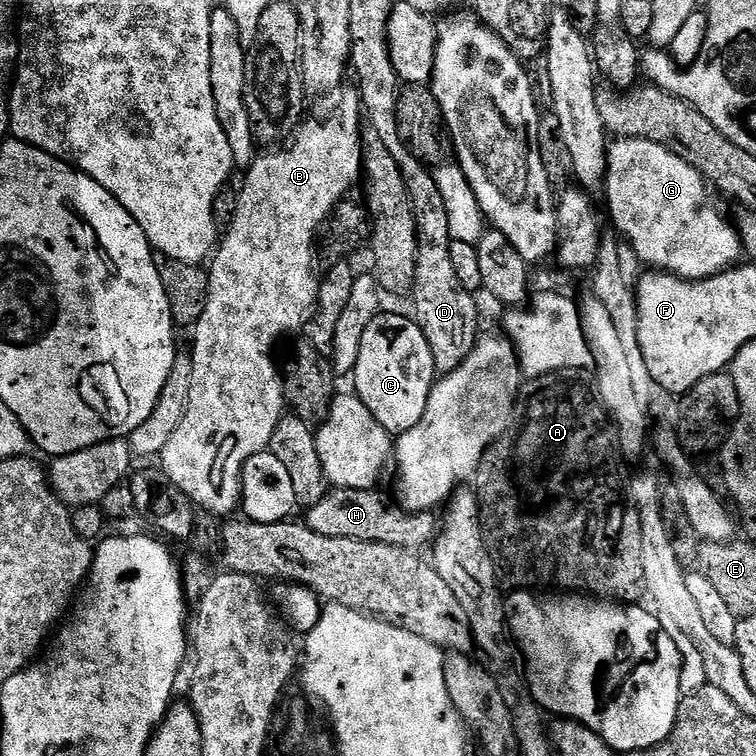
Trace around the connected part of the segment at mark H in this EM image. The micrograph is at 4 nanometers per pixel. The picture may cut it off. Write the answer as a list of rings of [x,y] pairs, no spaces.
[[[332,488],[329,489],[328,493],[320,499],[315,506],[312,508],[307,509],[305,513],[306,518],[304,518],[305,527],[312,530],[312,532],[316,534],[325,535],[326,537],[338,537],[338,538],[354,538],[355,541],[377,541],[380,544],[386,545],[398,545],[400,548],[406,548],[412,552],[421,551],[420,548],[425,548],[435,539],[437,530],[438,530],[438,520],[431,511],[425,512],[406,512],[403,509],[394,507],[390,508],[385,502],[383,496],[379,493],[380,491],[375,489],[364,489],[364,490],[354,490],[353,488]]]

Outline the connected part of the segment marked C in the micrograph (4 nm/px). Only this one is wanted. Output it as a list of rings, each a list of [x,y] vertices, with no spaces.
[[[376,315],[366,326],[362,335],[361,349],[358,352],[358,360],[354,371],[356,378],[355,395],[370,410],[370,414],[380,423],[389,434],[409,432],[418,422],[422,422],[422,414],[426,414],[428,399],[438,379],[434,354],[431,346],[426,342],[424,331],[415,319],[407,320],[404,316]]]

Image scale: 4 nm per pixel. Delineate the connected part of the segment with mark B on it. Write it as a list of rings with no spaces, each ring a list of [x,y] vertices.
[[[355,95],[348,96],[341,102],[336,116],[328,116],[325,120],[305,119],[290,143],[284,146],[289,148],[265,151],[268,153],[257,155],[247,169],[244,189],[236,196],[232,225],[223,233],[211,261],[212,268],[207,269],[208,297],[194,325],[196,337],[190,346],[193,378],[185,416],[158,456],[170,482],[178,486],[201,513],[231,517],[235,508],[237,511],[242,498],[240,471],[250,457],[271,445],[274,430],[285,415],[284,381],[278,364],[276,368],[272,361],[272,343],[280,332],[303,329],[305,321],[313,315],[318,274],[316,276],[312,269],[312,243],[320,223],[323,225],[329,219],[337,205],[349,195],[352,183],[361,179],[361,129],[361,105]]]

